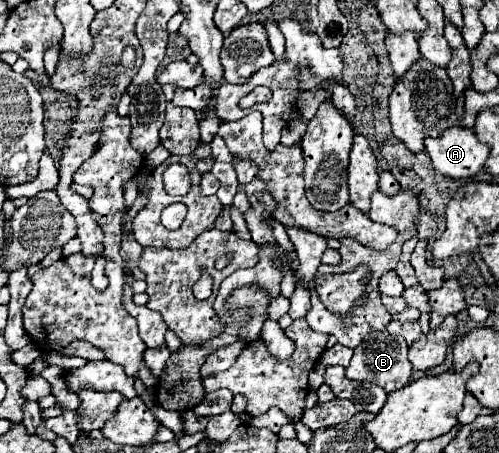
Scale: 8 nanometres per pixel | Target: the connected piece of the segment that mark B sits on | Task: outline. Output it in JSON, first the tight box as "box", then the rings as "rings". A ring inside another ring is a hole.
{"box":[346,333,412,393],"rings":[[[370,333],[372,337],[362,341],[362,345],[358,345],[354,349],[354,357],[350,361],[350,365],[346,367],[346,377],[354,379],[354,381],[370,381],[380,385],[386,393],[392,393],[396,389],[402,389],[406,385],[406,381],[412,375],[412,365],[408,361],[408,345],[402,337],[390,335],[386,333]]]}

